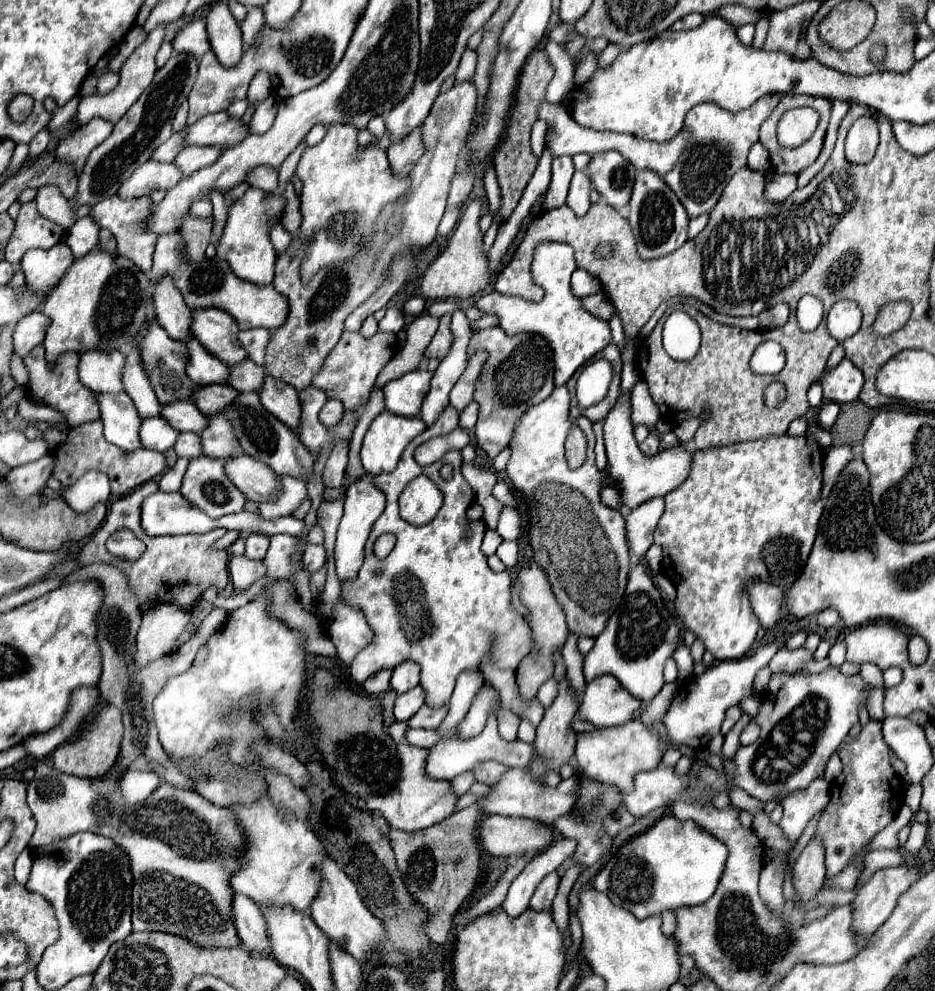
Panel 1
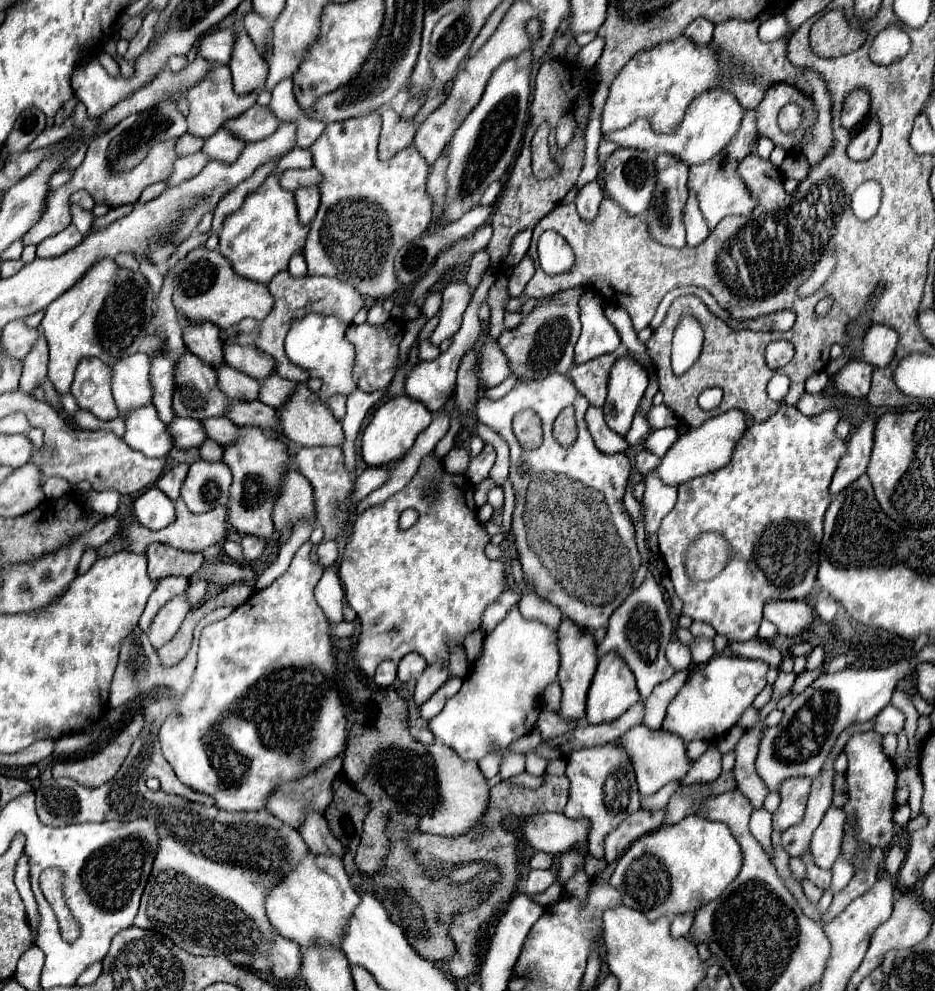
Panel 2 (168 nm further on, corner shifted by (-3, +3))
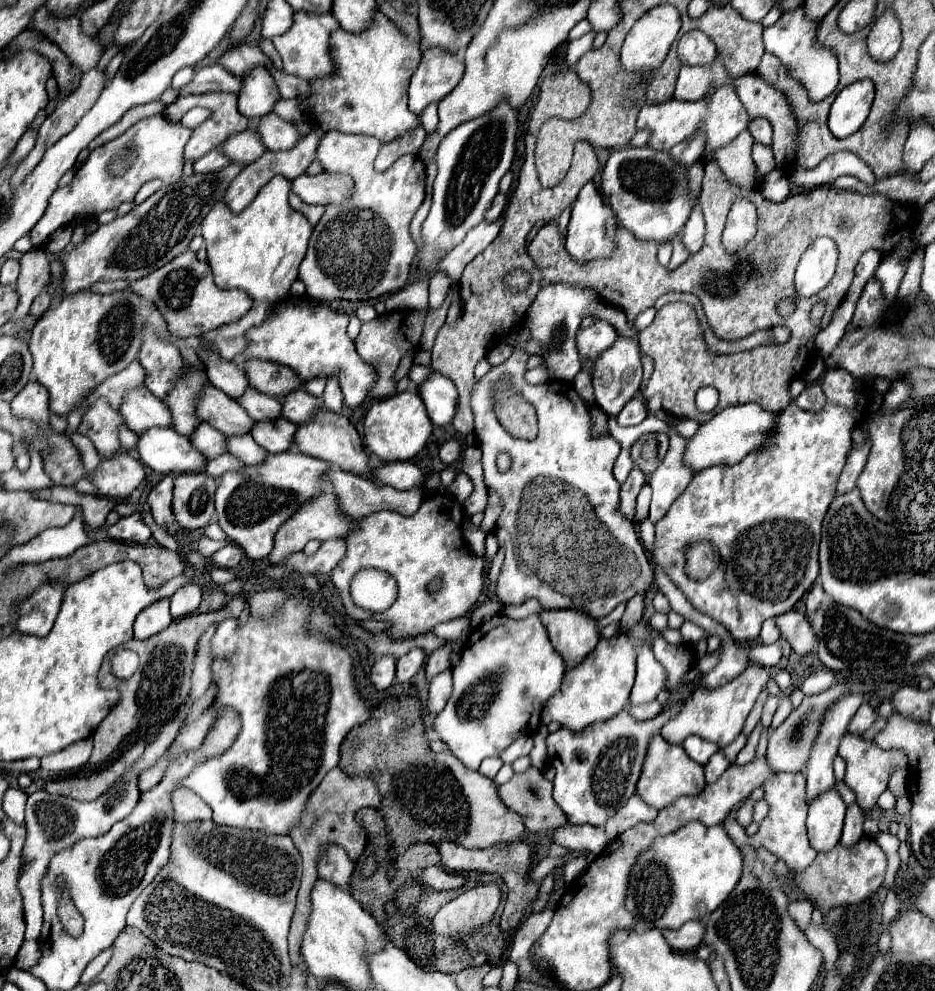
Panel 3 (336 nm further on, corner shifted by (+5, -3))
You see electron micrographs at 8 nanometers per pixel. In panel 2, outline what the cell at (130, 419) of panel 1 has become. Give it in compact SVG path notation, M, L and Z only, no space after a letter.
M149 404L149 408L137 408L131 416L125 416L125 424L127 430L123 440L149 458L165 458L175 448L167 424L159 420L153 404Z

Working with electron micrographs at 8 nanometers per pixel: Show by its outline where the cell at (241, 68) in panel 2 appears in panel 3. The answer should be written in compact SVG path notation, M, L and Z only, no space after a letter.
M255 66L255 70L243 76L243 90L237 94L237 106L243 116L255 118L271 112L277 98L279 90L271 74L263 66Z

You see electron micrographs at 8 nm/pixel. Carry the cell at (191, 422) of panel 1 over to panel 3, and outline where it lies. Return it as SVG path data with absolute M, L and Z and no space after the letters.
M249 434L227 436L227 452L245 464L251 464L251 466L259 464L267 454L267 450L263 450Z

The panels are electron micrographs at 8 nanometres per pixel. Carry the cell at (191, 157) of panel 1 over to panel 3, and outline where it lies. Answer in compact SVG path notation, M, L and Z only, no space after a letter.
M245 130L243 134L233 134L231 138L227 138L227 142L223 142L223 146L219 146L223 150L223 154L227 154L227 158L235 164L251 164L257 158L261 158L261 154L267 150L263 146L263 142L259 140L255 130Z

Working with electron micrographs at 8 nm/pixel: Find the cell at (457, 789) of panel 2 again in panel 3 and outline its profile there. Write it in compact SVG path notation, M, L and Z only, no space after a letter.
M439 752L439 754L435 754L435 760L441 762L441 764L445 764L445 766L453 772L455 780L459 782L459 786L461 786L461 790L463 790L463 796L467 798L469 810L471 810L467 834L459 836L459 838L455 840L455 844L461 844L461 846L465 846L465 848L489 848L489 846L493 846L493 844L509 844L509 842L515 842L515 840L523 834L525 826L523 826L521 816L515 814L515 812L509 812L509 810L503 806L503 802L501 802L499 796L497 796L497 786L493 784L493 780L481 776L481 774L475 772L475 770L465 768L451 752Z

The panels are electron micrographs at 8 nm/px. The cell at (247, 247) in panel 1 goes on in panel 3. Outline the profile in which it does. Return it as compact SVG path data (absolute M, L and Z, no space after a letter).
M273 176L255 196L255 200L241 210L239 214L233 214L225 202L217 202L211 208L211 214L203 220L203 238L207 244L207 260L215 276L215 284L219 288L239 288L247 292L255 302L281 302L289 294L289 286L297 280L297 268L305 258L307 242L311 236L313 226L307 222L307 218L293 210L289 206L289 180L283 176Z

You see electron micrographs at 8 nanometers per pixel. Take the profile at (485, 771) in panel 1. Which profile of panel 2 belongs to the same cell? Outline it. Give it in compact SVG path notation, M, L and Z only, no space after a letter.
M507 754L507 756L503 758L499 776L501 776L503 780L507 780L507 778L517 776L517 774L521 774L521 772L525 772L525 756L523 756L523 754Z

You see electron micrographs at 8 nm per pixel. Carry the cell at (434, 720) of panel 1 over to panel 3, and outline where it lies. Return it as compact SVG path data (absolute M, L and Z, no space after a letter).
M445 670L435 680L431 680L431 684L429 684L427 712L431 716L437 716L443 710L443 706L447 704L449 696L451 696L451 670Z

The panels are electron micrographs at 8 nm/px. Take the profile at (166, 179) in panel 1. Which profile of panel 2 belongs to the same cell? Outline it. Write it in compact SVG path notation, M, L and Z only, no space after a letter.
M203 152L179 158L175 162L175 172L167 178L167 184L175 186L175 184L181 184L183 180L189 180L191 176L197 176L209 162L211 162L211 158L207 154L203 154Z

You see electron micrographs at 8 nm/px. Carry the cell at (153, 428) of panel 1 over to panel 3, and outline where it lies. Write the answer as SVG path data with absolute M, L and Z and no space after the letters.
M207 422L199 424L189 436L189 440L191 440L191 446L195 446L207 460L219 454L225 454L225 436L213 426L209 426Z

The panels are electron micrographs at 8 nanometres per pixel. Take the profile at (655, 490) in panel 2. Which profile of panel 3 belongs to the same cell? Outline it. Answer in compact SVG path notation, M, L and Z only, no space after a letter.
M671 434L667 456L661 460L657 470L647 476L647 484L653 488L651 510L649 510L649 520L653 524L667 514L673 500L685 490L685 486L693 478L693 470L685 468L681 462L685 444L687 444L685 438Z

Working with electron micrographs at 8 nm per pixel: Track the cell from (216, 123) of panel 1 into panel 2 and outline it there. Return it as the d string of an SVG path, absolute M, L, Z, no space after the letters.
M255 104L245 112L245 116L239 116L235 120L229 120L225 128L229 128L235 136L247 142L257 142L267 136L271 136L279 128L277 116L269 110L269 106Z

